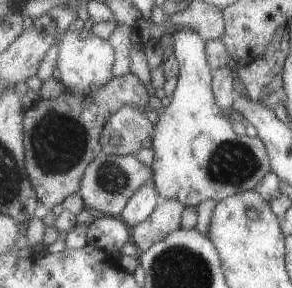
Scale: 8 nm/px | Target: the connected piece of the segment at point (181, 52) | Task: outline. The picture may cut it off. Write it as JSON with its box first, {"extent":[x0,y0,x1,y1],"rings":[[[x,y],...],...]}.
{"extent":[153,26,272,207],"rings":[[[181,26],[173,33],[174,52],[180,62],[181,72],[177,88],[168,107],[159,116],[153,134],[153,164],[155,184],[161,198],[180,200],[186,207],[197,205],[205,198],[217,202],[228,196],[250,191],[263,180],[265,174],[272,171],[268,148],[261,137],[239,136],[233,130],[233,124],[225,116],[214,92],[214,70],[210,67],[206,55],[206,40],[192,27]]]}

